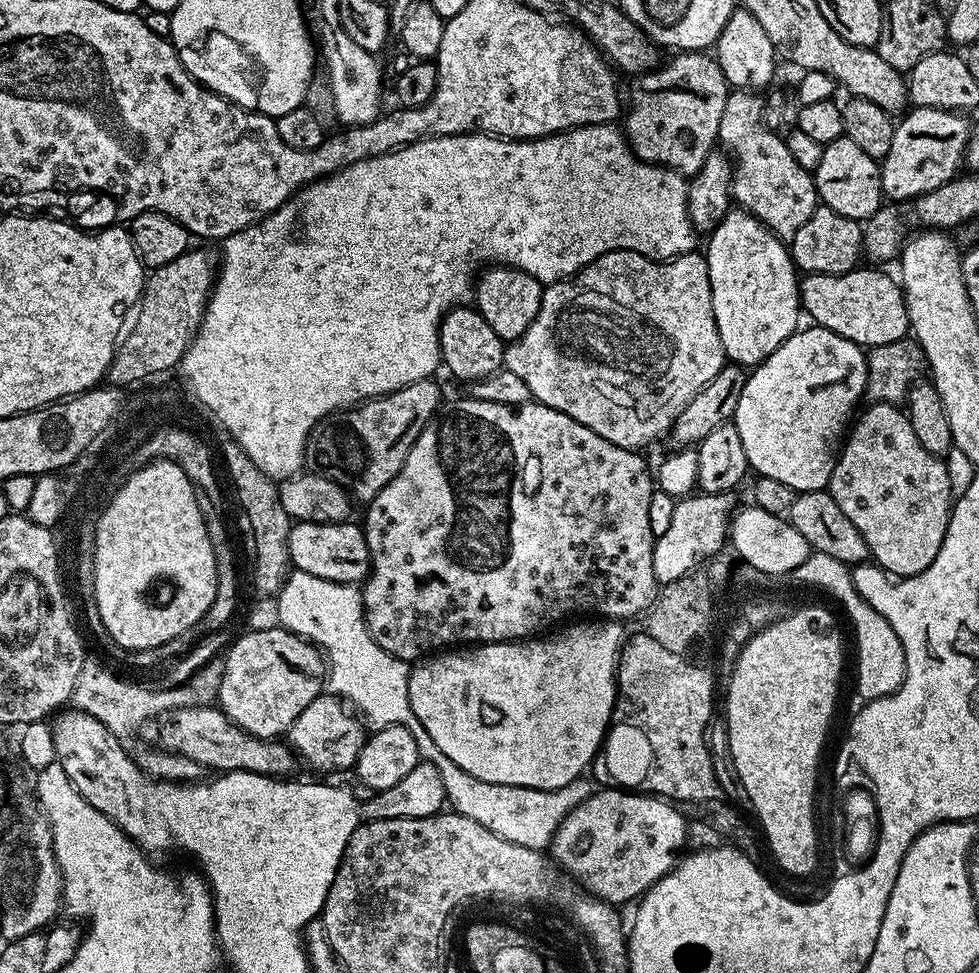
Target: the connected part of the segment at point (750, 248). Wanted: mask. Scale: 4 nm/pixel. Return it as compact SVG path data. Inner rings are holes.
M743 210L729 211L720 224L712 229L707 240L706 259L710 270L714 322L718 322L718 338L722 338L724 355L731 363L741 366L761 364L770 354L774 354L774 350L778 350L783 340L797 331L800 316L802 320L798 269L792 262L791 251L785 241Z

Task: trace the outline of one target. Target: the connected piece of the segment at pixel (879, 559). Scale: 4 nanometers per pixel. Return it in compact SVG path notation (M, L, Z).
M875 402L869 403L867 406L869 408L861 416L859 413L855 417L854 423L847 433L840 454L836 457L836 465L830 474L830 482L826 491L834 498L834 502L838 502L842 514L846 514L846 518L850 518L850 522L854 522L854 526L858 526L858 534L862 534L862 538L866 538L866 546L868 547L871 559L875 563L879 564L885 572L896 578L917 576L922 570L926 570L926 566L930 566L930 562L934 562L934 558L938 558L938 550L946 538L948 519L952 516L952 506L954 503L950 474L947 473L945 461L939 456L930 454L930 450L926 450L926 446L922 446L922 442L918 442L917 436L914 435L914 426L910 426L907 411L903 407L895 404L878 404Z

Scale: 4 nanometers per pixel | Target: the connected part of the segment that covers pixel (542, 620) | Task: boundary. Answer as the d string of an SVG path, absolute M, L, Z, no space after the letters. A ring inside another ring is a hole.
M471 398L463 399L454 401L448 409L445 407L439 414L433 416L430 423L422 430L422 434L418 434L410 454L406 454L406 462L402 466L402 470L398 470L396 477L367 505L368 513L365 514L364 520L362 519L362 527L364 537L368 543L368 549L370 550L372 570L368 573L367 580L363 581L362 595L364 598L364 621L374 638L374 642L378 642L378 646L382 646L382 650L386 650L391 656L396 656L400 660L416 662L429 654L435 653L437 650L447 649L457 642L464 646L475 646L478 644L503 644L509 640L532 638L545 630L551 629L548 628L551 624L556 624L559 620L565 619L564 621L567 621L572 618L567 618L567 616L572 616L575 612L588 612L584 614L592 618L607 618L617 622L625 622L624 620L630 619L631 616L637 615L636 617L639 617L647 612L653 600L656 599L658 585L654 574L654 550L652 549L654 537L650 530L650 498L654 491L654 476L653 473L652 476L648 473L648 464L640 457L643 455L639 451L630 448L614 446L614 442L606 442L606 438L594 434L594 430L574 422L574 418L570 418L558 410L547 408L544 404L529 402L520 405L518 408L511 408L510 406L502 406L498 402L482 402Z

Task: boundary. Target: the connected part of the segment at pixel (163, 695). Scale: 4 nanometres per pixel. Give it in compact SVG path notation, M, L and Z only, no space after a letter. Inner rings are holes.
M88 658L82 666L82 674L78 674L71 703L77 709L90 710L93 716L103 718L108 729L117 738L125 738L124 736L130 735L136 727L139 729L149 718L155 718L169 708L191 708L197 700L195 690L188 684L182 685L181 688L143 688L140 684L119 680L114 673L107 672L98 661Z

